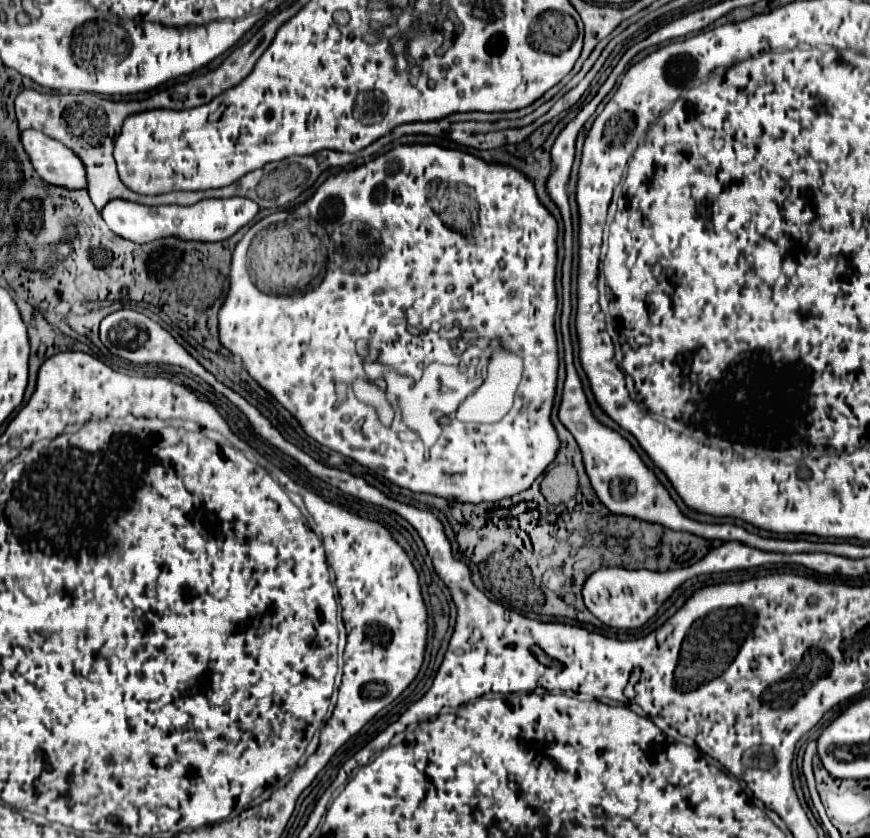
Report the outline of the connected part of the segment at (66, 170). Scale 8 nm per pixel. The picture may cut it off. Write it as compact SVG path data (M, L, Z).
M22 130L20 140L42 180L66 188L86 188L84 164L70 148L64 148L38 130Z

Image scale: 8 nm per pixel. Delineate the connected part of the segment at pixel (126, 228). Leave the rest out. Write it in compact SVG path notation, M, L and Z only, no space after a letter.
M122 198L110 200L102 208L102 218L118 236L144 244L162 236L178 236L198 242L220 242L246 226L258 214L258 204L248 198L210 198L192 206L142 206Z

